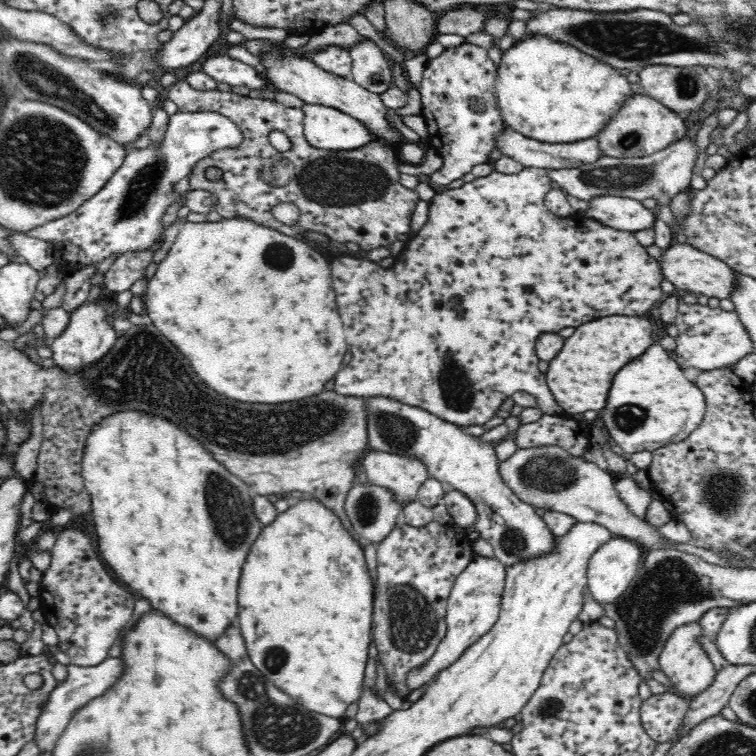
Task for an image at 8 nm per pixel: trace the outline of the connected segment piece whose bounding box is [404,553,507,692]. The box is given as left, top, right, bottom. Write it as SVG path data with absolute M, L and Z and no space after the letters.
M474 553L472 563L460 573L455 580L454 586L448 597L446 606L446 636L438 644L436 652L424 666L412 668L406 676L406 685L412 692L422 685L426 685L434 680L434 676L441 670L448 668L458 660L458 657L471 645L484 636L496 624L498 620L502 594L505 584L507 567L502 565L496 557L484 557L479 553Z

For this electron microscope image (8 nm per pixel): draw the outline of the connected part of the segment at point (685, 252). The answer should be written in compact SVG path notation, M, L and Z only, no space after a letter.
M678 243L670 245L664 250L659 258L659 265L668 282L672 282L675 288L681 288L687 292L694 292L696 294L704 294L708 298L729 298L729 294L735 289L735 276L738 272L732 270L720 259L706 254L702 250L698 250L695 246L686 243Z

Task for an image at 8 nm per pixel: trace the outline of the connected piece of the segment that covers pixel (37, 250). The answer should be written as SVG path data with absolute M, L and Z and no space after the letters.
M14 233L9 241L15 252L37 271L53 263L54 251L45 240L38 240L26 233Z

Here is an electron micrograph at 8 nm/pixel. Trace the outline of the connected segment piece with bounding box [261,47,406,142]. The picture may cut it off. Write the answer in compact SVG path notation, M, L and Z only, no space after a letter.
M277 47L274 48L271 53L265 53L262 60L261 70L264 72L264 77L268 80L273 90L294 94L294 96L298 96L300 100L304 100L304 102L308 104L336 108L364 123L375 140L381 138L381 140L386 140L386 142L398 142L398 140L402 138L402 141L406 142L397 129L392 129L392 127L388 125L388 121L386 121L386 110L388 108L382 103L379 94L365 90L362 86L353 82L352 78L347 79L321 69L320 66L316 65L316 62L312 61L308 56L296 57L296 55L280 55L280 49L281 47Z

